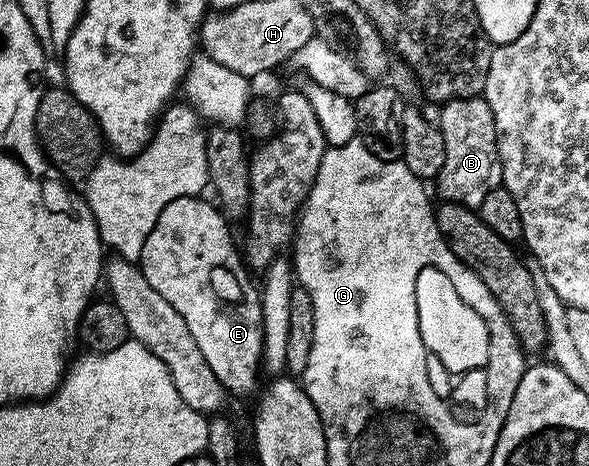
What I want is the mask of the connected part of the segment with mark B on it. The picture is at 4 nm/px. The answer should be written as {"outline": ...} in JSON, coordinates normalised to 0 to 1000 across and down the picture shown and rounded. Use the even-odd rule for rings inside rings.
{"outline":[[[818,206],[762,215],[750,225],[742,264],[756,296],[756,356],[742,380],[745,429],[761,438],[788,438],[810,451],[823,433],[830,408],[854,393],[854,350],[847,337],[847,281],[837,262],[837,236]]]}

